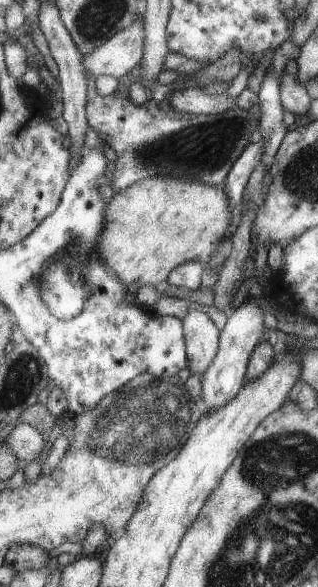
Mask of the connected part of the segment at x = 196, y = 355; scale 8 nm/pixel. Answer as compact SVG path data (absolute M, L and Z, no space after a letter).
M193 307L189 308L182 320L190 354L189 370L193 374L202 376L211 367L211 361L218 355L217 341L221 339L219 329L209 319L207 313L195 311Z

